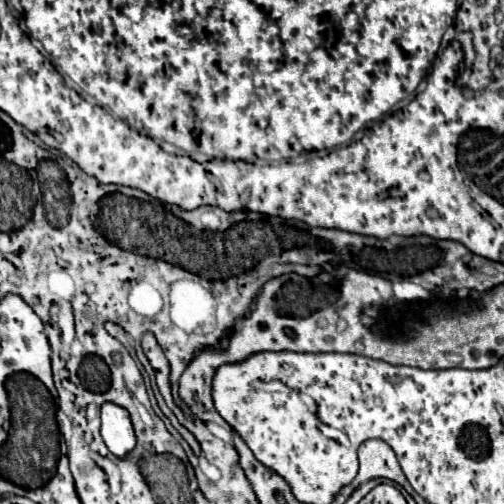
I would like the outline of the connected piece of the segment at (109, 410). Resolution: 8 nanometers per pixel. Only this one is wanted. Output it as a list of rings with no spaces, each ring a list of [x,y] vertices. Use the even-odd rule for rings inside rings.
[[[115,402],[101,406],[101,436],[107,448],[117,456],[125,458],[137,444],[133,422],[129,412]]]

